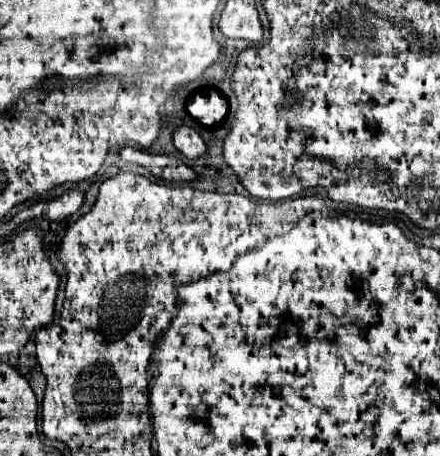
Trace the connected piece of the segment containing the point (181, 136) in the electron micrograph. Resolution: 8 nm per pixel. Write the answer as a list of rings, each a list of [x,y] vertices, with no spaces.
[[[180,125],[174,131],[174,147],[190,161],[196,161],[196,159],[208,155],[208,147],[206,147],[204,139],[200,137],[200,133],[186,125]]]

